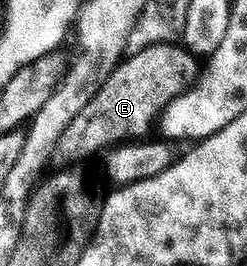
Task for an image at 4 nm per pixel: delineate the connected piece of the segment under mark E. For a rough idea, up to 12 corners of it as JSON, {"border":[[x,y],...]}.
{"border":[[175,42],[125,56],[66,125],[51,164],[143,138],[199,73]]}

